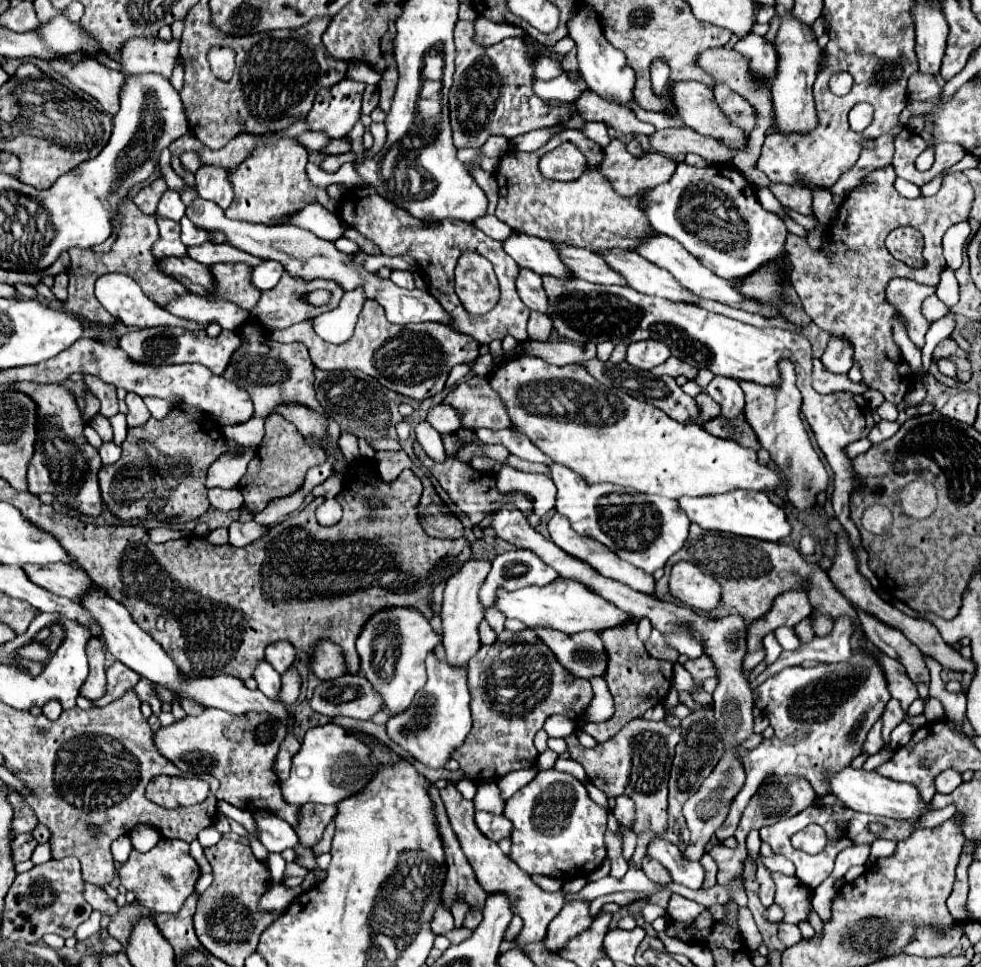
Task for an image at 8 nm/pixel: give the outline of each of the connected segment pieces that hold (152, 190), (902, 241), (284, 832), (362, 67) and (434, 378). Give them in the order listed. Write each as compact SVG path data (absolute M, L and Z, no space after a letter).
M158 179L158 181L154 181L150 187L144 187L142 191L138 191L132 201L138 205L138 209L140 209L142 213L154 215L154 213L156 213L156 205L158 205L162 193L164 193L164 187L166 187L164 179Z
M900 227L894 229L886 237L886 249L902 263L910 267L924 265L922 259L922 235L912 227Z
M254 813L252 819L256 823L256 835L260 843L270 853L282 853L284 849L292 849L298 843L296 831L284 819L268 813Z
M350 61L348 63L348 77L368 83L368 85L378 85L380 83L380 75L378 71L370 69L366 63L358 63L358 61Z
M366 301L358 317L356 331L352 339L344 345L324 343L308 321L296 323L288 329L270 331L268 337L278 343L304 343L310 351L310 359L318 369L326 371L364 371L374 377L380 385L388 387L410 399L428 399L442 391L450 369L458 363L466 363L478 357L480 343L470 335L460 335L446 325L436 323L412 323L412 325L392 325L386 321L384 309L376 301Z

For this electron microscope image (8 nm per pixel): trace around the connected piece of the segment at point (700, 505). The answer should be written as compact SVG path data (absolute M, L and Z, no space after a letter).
M732 491L728 495L714 495L714 497L682 497L678 503L686 511L690 521L706 531L726 531L732 535L766 539L766 541L782 541L792 533L786 511L774 505L766 493Z

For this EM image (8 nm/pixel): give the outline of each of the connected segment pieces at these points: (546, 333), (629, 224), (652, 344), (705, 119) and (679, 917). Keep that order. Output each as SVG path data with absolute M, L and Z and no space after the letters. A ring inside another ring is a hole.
M536 311L530 313L530 321L528 321L528 335L534 341L546 341L552 333L552 321L546 315L540 315Z
M564 129L546 147L534 153L522 153L510 149L506 155L502 155L498 167L500 201L496 207L496 217L508 223L514 231L534 235L552 243L570 243L594 253L604 253L608 249L634 251L636 243L640 243L644 235L650 233L656 235L656 231L648 223L648 217L644 215L644 211L640 211L640 199L644 199L648 191L642 191L640 195L632 197L616 195L616 191L604 179L604 175L596 171L600 159L602 159L602 147L586 139L584 133L578 129ZM566 141L574 143L588 157L590 163L588 167L592 167L592 171L586 171L580 179L568 183L546 179L538 169L540 157L546 151L558 147L558 143Z
M654 339L630 343L628 353L626 353L626 361L638 369L652 369L652 367L664 363L668 357L670 357L668 347Z
M678 81L672 87L668 87L668 91L670 91L672 99L674 99L678 117L688 127L692 127L696 133L726 141L728 147L732 147L734 151L742 151L742 149L748 147L748 135L744 135L744 131L740 131L740 127L736 127L734 123L728 123L728 117L720 111L710 87L706 87L704 83L698 83L698 81Z
M672 895L670 903L668 903L668 915L676 921L691 924L702 911L702 905L698 905L696 901L690 901L682 895Z

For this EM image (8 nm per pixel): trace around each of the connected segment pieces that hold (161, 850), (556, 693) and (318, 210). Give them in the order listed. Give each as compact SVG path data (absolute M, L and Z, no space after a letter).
M162 839L148 853L132 849L126 863L120 865L118 877L122 885L136 895L136 901L156 913L176 913L180 911L186 897L194 891L194 883L200 877L196 861L188 853L188 843L180 839Z
M526 631L524 641L486 649L484 657L482 657L482 651L478 651L472 657L472 663L468 663L468 685L472 693L470 709L472 709L474 725L466 741L456 751L452 751L452 759L460 763L460 771L462 771L460 779L472 779L476 783L504 777L510 771L534 767L534 735L542 729L544 721L552 713L562 713L574 719L578 725L584 725L586 707L592 701L590 681L568 675L568 671L562 669L562 665L556 661L552 651L532 631Z
M314 203L306 205L294 219L288 219L288 223L296 225L296 227L302 227L302 229L308 229L314 235L318 235L322 239L328 239L328 241L340 239L344 235L344 231L348 229L346 223L336 219L334 213L326 211L318 203L316 205Z

